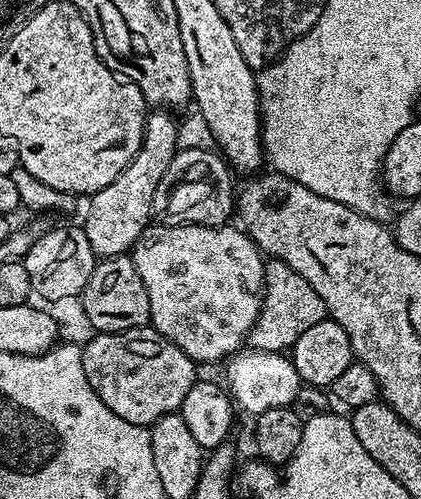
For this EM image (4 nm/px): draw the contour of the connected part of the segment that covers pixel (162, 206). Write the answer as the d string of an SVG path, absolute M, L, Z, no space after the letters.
M183 147L172 158L168 170L164 170L156 194L152 194L151 217L159 224L225 224L236 212L236 183L233 178L231 169L217 151Z

